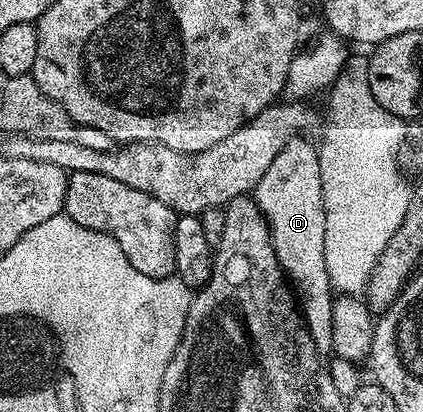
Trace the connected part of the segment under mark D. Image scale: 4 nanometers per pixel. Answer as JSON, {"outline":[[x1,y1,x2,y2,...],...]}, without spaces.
{"outline":[[306,138,289,140,284,150,280,150,280,154,272,158,272,166,264,170,264,178,260,178,260,182,254,187,252,199,257,202,262,217,266,219,266,224,270,228,270,245,296,297,296,303,302,313,302,319,306,322,310,338,319,353,329,353,332,349,332,306,336,293,330,287,328,266,324,266,324,190,320,186,317,147,313,143,310,145]]}

